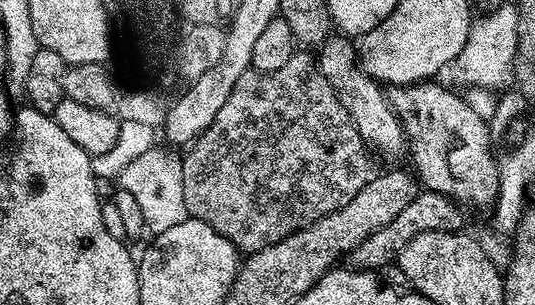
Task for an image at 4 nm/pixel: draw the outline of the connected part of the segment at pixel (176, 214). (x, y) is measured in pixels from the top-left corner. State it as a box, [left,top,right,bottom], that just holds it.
[116,145,187,236]

